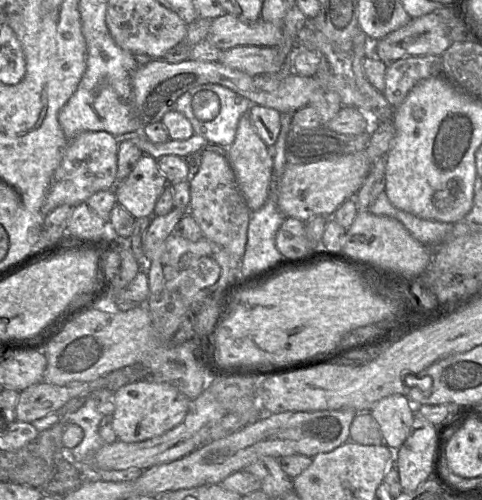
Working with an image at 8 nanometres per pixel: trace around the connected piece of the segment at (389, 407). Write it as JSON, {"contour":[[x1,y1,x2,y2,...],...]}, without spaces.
{"contour":[[392,394,379,400,370,411,388,446,399,448,406,440,416,414,410,399]]}

